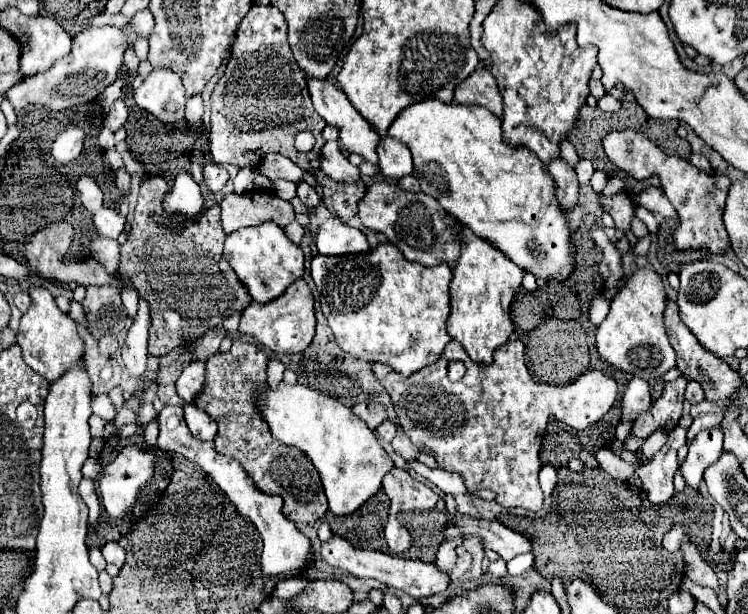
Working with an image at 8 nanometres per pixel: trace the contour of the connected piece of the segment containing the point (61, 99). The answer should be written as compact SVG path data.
M150 9L138 11L128 25L128 31L122 31L118 27L98 27L98 29L84 29L72 39L72 51L64 59L60 59L52 69L46 73L40 73L36 77L28 77L26 81L14 85L6 95L16 111L38 105L38 107L50 107L50 109L68 109L74 105L88 103L96 99L110 83L116 81L120 67L124 65L124 53L130 45L134 45L138 39L148 39L154 31L154 17Z

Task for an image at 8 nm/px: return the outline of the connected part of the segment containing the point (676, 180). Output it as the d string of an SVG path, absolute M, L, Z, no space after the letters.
M666 155L664 161L660 161L660 169L656 169L656 175L662 181L664 195L678 209L680 221L684 221L684 227L678 227L678 233L674 233L676 247L678 249L708 247L712 253L722 253L728 245L728 235L722 223L722 213L726 207L730 181L726 177L706 175L704 171L696 169L690 161L680 159L680 157L670 157L670 155Z

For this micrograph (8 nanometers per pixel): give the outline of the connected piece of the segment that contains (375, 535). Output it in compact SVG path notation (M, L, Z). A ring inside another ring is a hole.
M376 495L372 497L372 503L364 503L356 513L340 519L348 519L348 541L360 549L376 549L376 551L388 551L388 545L384 541L384 525L388 517L388 497Z

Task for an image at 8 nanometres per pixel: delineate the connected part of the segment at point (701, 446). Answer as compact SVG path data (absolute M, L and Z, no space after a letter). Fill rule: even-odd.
M716 425L708 431L698 433L698 437L694 439L694 443L688 449L686 459L680 465L680 473L686 481L686 485L692 489L700 489L704 469L710 463L718 461L720 455L722 455L722 429Z

